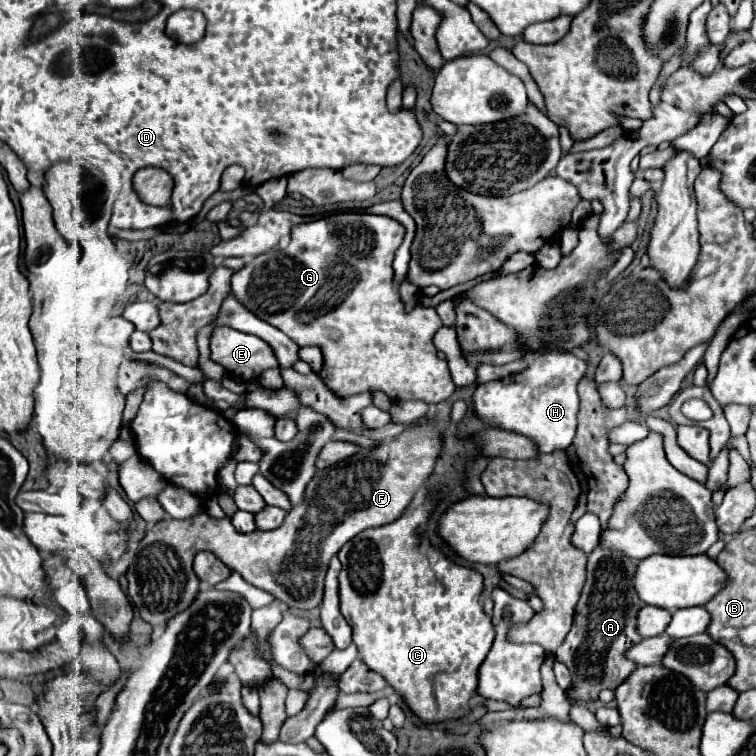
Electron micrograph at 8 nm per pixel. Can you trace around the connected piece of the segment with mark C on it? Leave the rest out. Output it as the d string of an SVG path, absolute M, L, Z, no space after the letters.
M441 490L429 492L421 504L407 508L395 522L363 530L363 534L357 534L337 554L343 566L339 572L341 612L353 628L353 642L361 660L405 696L409 708L425 722L459 718L469 712L467 704L477 688L477 670L495 638L491 618L483 612L479 602L483 576L473 568L449 560L427 536L421 538L419 534L419 526L425 524L427 528L441 500Z

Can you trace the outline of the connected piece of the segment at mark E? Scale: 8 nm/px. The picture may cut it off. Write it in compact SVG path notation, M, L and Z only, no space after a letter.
M217 326L211 334L211 360L221 364L235 380L251 382L279 362L267 342L253 334L243 334L227 326Z

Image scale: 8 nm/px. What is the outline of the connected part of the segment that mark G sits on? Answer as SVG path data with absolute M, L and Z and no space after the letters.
M339 212L339 214L331 214L327 218L319 218L319 220L313 220L313 222L307 222L307 224L299 224L293 228L293 234L291 234L291 242L287 248L283 250L271 250L271 252L265 252L257 258L253 258L249 264L245 264L241 270L233 272L233 278L231 278L231 292L235 294L235 298L239 302L243 302L243 306L247 306L255 316L259 316L261 320L269 322L271 326L279 328L281 332L285 332L297 346L319 346L321 352L323 352L323 382L327 388L333 390L335 396L339 398L347 398L347 396L353 396L353 394L359 394L359 392L367 392L367 390L381 390L385 392L391 400L423 400L427 404L439 404L443 402L445 398L449 398L455 390L455 384L451 380L451 374L449 374L449 368L447 368L447 362L445 360L439 360L435 356L435 346L433 346L433 334L443 326L435 308L425 308L421 304L415 304L413 312L407 314L403 310L403 302L399 298L399 290L397 286L393 284L393 268L391 268L391 262L393 262L393 256L395 256L395 250L401 246L405 238L405 226L389 216L375 216L375 214L359 214L359 212Z

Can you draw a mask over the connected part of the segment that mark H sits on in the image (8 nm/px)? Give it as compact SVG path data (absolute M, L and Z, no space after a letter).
M543 354L523 372L481 384L473 394L475 412L509 432L519 432L535 440L541 452L565 450L571 446L577 428L579 396L577 384L585 376L587 363L572 354Z

